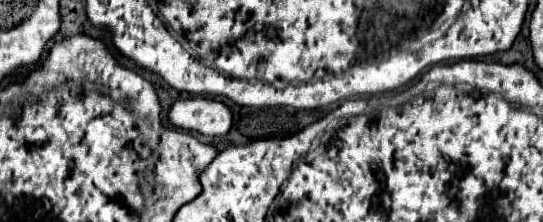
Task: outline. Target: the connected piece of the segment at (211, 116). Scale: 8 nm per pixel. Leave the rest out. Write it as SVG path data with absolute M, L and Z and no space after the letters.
M180 99L170 109L170 121L180 129L218 137L232 129L232 111L226 103L216 99Z

